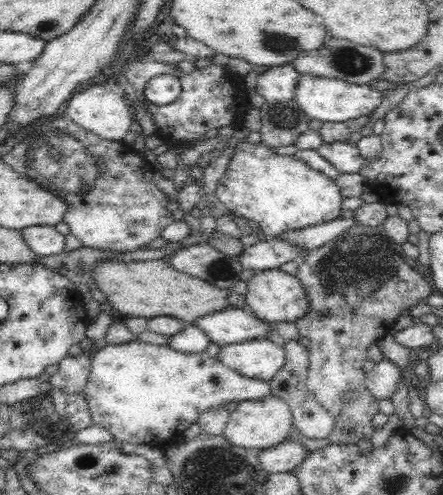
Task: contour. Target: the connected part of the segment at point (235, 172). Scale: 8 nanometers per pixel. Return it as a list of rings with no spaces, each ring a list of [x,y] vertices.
[[[239,139],[226,172],[219,182],[213,192],[217,200],[225,206],[229,213],[243,216],[243,218],[257,223],[266,238],[277,238],[285,230],[299,230],[299,228],[303,230],[307,226],[331,222],[331,220],[339,218],[343,210],[343,197],[333,179],[321,171],[311,168],[301,159],[295,158],[293,155],[278,154],[274,148],[265,146],[263,143],[245,142]]]

